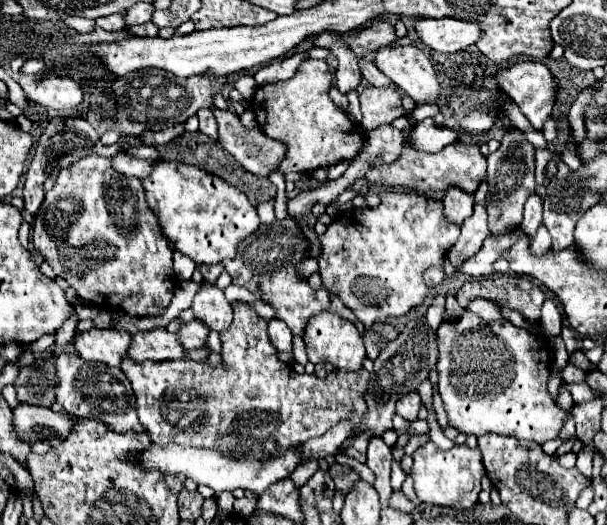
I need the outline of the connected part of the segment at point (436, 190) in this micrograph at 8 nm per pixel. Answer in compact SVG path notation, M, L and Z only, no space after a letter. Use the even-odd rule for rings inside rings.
M454 143L442 149L440 153L416 153L414 149L406 149L398 161L390 165L380 165L380 169L370 169L364 177L372 185L388 185L388 187L408 187L426 195L442 197L444 189L450 185L462 185L466 193L474 193L478 185L486 179L486 157L480 153L478 145Z

